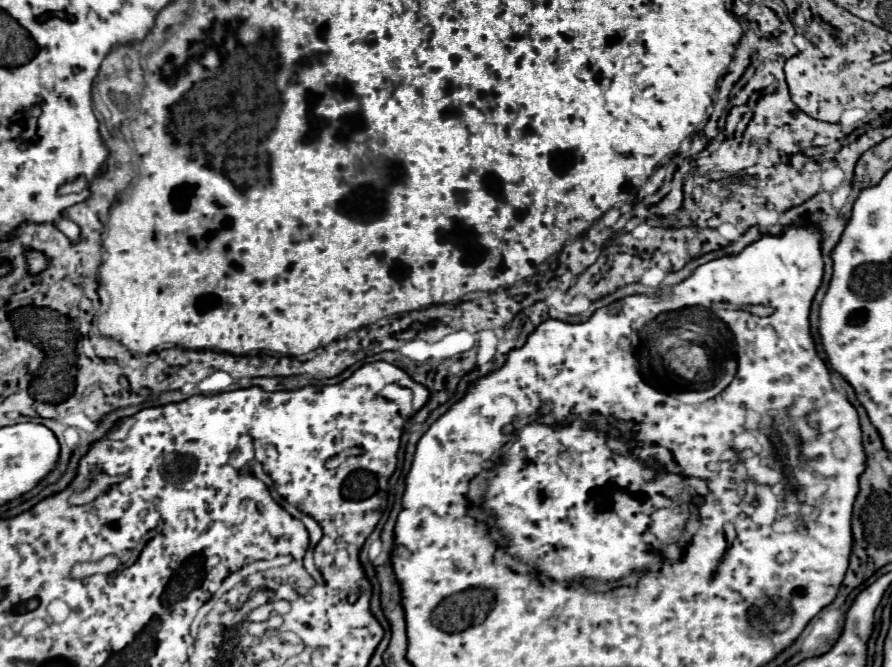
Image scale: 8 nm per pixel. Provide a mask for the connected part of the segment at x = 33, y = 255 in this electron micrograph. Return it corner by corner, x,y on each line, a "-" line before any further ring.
27,250
25,257
28,265
28,274
36,276
40,274
48,265
48,258
45,255
40,255
40,252
34,250

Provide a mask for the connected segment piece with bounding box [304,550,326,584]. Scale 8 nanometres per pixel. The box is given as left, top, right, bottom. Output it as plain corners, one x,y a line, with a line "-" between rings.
312,550
307,551
307,554
305,555
304,567
305,567
306,571
308,572
308,574
318,584
324,584
325,583
325,581
324,581
324,579
323,579
323,577
322,577
320,572
322,572
322,574
324,574
324,572
326,572
326,568
320,568
320,571
318,570
318,568
316,567
316,565
314,563

